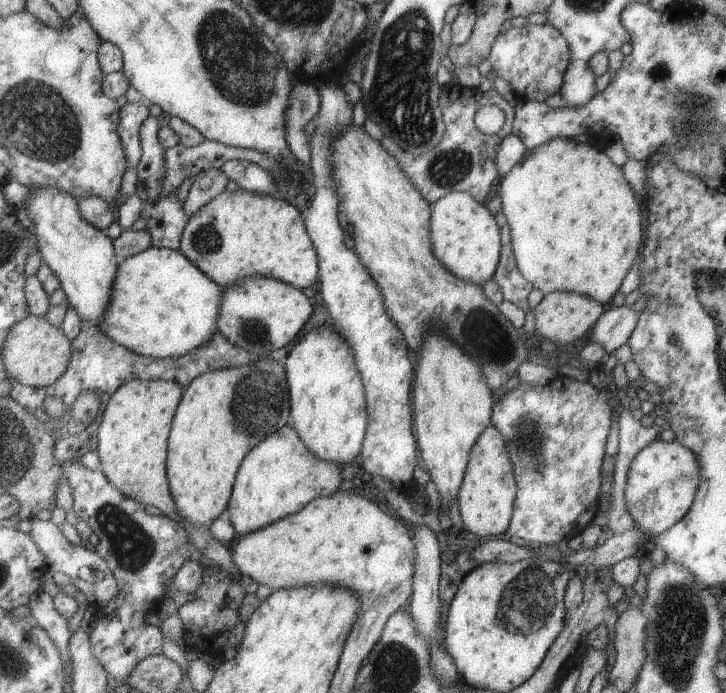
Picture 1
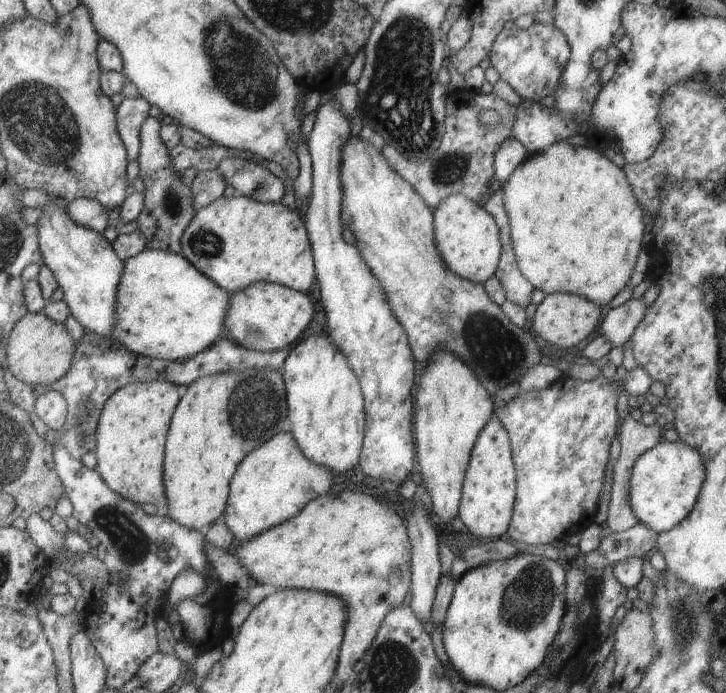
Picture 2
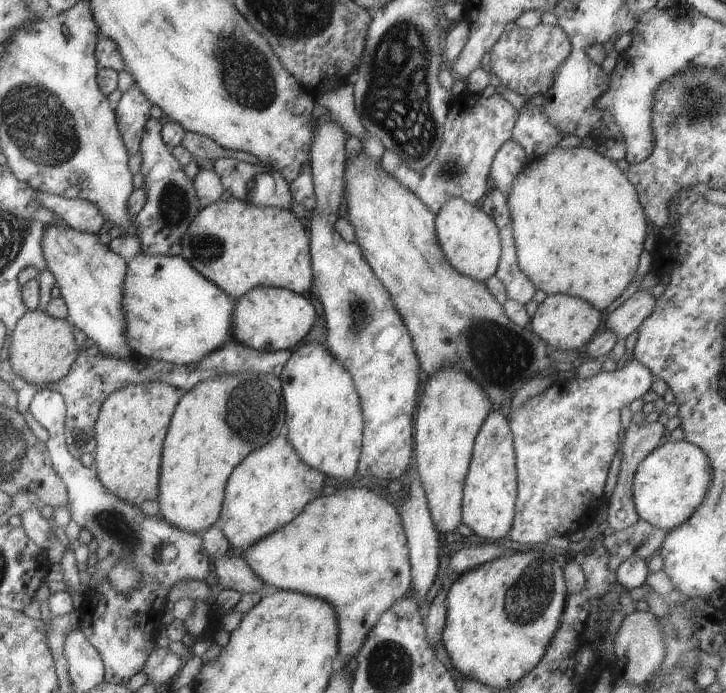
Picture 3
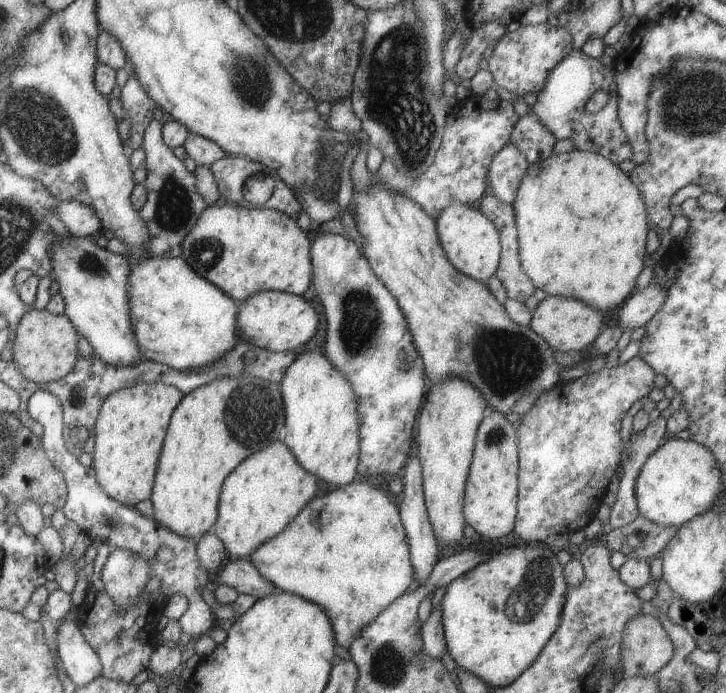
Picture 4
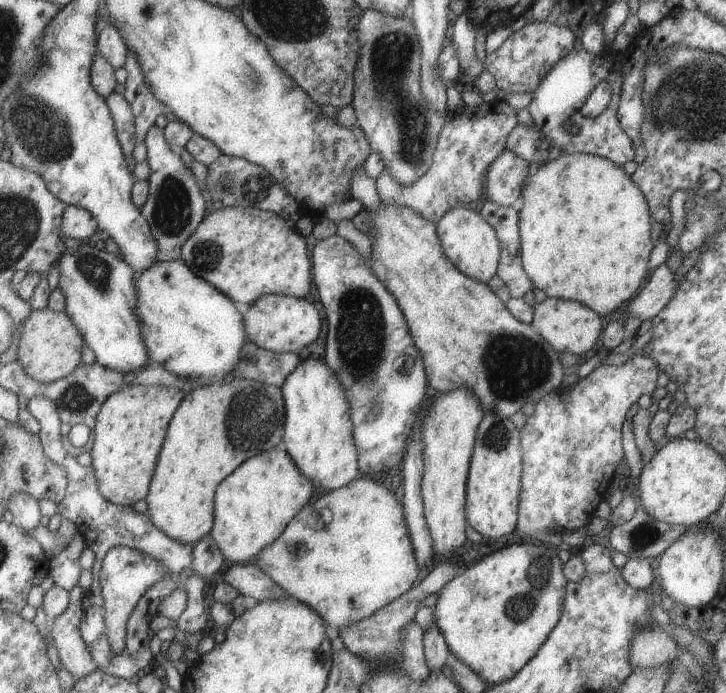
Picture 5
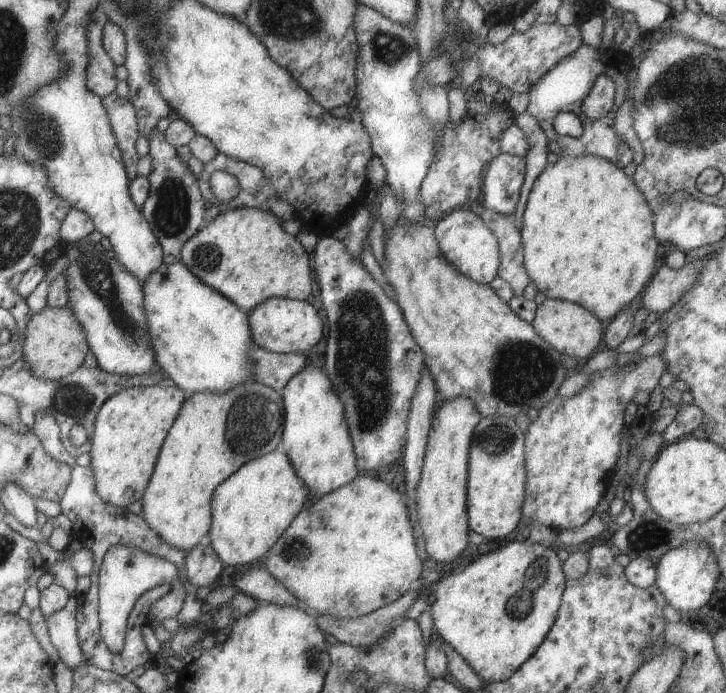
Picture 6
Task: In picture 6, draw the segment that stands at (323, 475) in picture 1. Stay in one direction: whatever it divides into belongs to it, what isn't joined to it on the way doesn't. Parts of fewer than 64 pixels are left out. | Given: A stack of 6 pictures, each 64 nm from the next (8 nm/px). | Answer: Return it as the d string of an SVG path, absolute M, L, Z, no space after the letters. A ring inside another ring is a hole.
M280 448L242 464L212 492L211 524L207 533L211 548L223 565L260 564L270 546L303 508L307 494L309 489Z

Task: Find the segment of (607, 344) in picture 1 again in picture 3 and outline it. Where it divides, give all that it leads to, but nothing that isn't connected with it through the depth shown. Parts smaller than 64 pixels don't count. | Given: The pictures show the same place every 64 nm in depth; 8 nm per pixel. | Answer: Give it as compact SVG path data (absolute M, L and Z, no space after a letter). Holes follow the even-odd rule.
M635 291L619 307L608 314L605 326L618 339L629 336L649 316L655 301L647 291Z

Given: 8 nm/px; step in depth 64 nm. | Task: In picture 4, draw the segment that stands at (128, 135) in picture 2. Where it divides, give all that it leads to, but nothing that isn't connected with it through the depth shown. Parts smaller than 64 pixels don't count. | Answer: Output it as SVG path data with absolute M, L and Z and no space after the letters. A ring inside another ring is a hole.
M126 67L129 78L121 88L121 106L127 114L127 120L131 122L129 138L125 146L131 151L142 146L143 134L147 124L153 120L153 111L157 104L145 94L143 86L139 85L139 80L135 77L135 72Z

